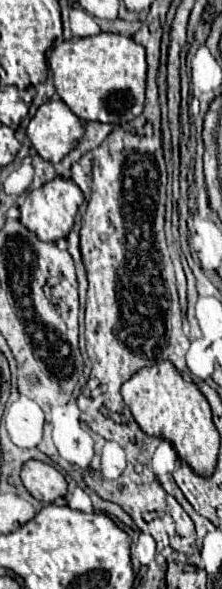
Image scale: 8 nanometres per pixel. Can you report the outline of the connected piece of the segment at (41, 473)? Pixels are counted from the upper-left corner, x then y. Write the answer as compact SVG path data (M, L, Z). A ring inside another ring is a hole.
M27 461L21 469L25 489L43 503L53 503L67 495L67 479L55 467L41 461Z

